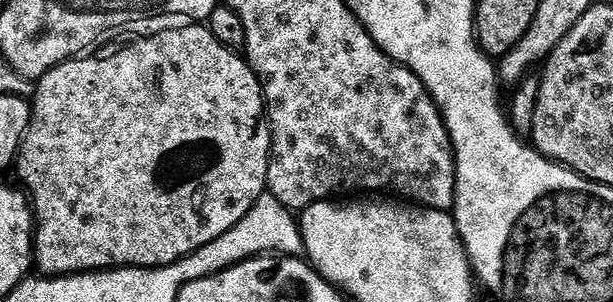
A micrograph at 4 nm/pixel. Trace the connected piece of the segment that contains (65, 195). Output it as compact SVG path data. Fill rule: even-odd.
M203 25L191 30L180 30L178 33L169 32L166 35L162 35L159 39L154 39L152 42L136 44L136 47L120 50L116 54L108 55L101 60L95 60L89 53L83 57L68 59L65 63L59 63L57 67L50 69L35 84L32 126L28 129L28 135L24 138L24 146L18 156L18 168L20 167L20 175L24 178L25 183L23 183L23 186L31 193L35 207L34 211L38 218L38 228L34 233L35 262L38 264L38 267L44 270L41 272L48 277L63 277L65 275L91 273L105 269L119 269L121 267L168 267L171 263L177 263L178 260L185 259L188 255L193 255L198 249L210 245L210 241L214 241L214 237L222 237L222 233L234 229L234 225L238 225L238 221L242 221L242 217L246 217L246 213L250 213L250 209L256 204L258 197L265 194L268 185L268 165L271 161L272 125L266 114L264 84L260 76L252 70L252 64L248 62L247 58L223 44L207 26Z

